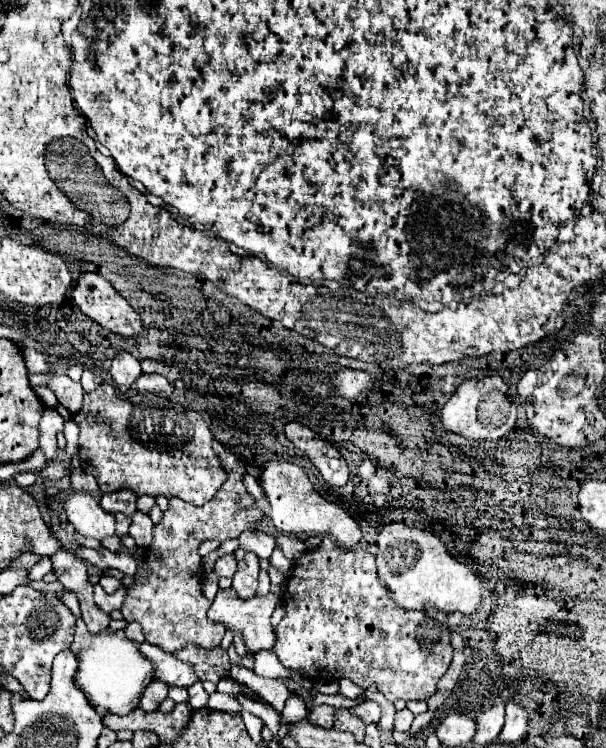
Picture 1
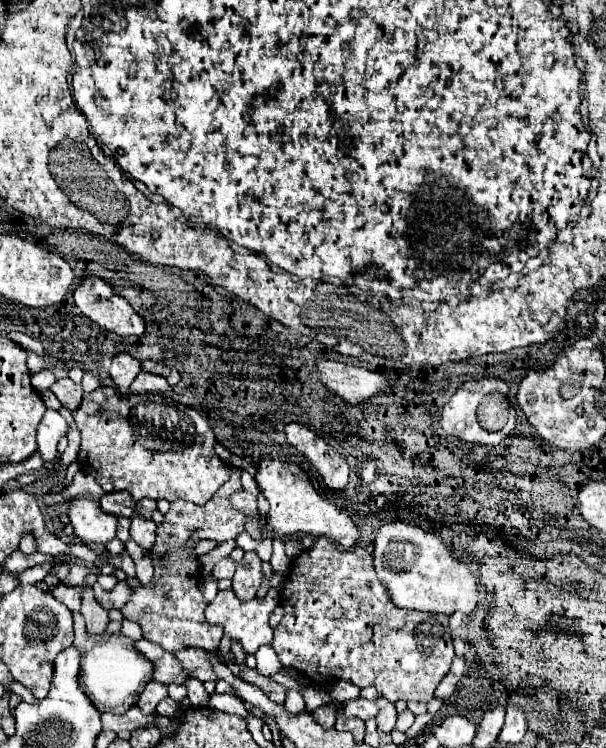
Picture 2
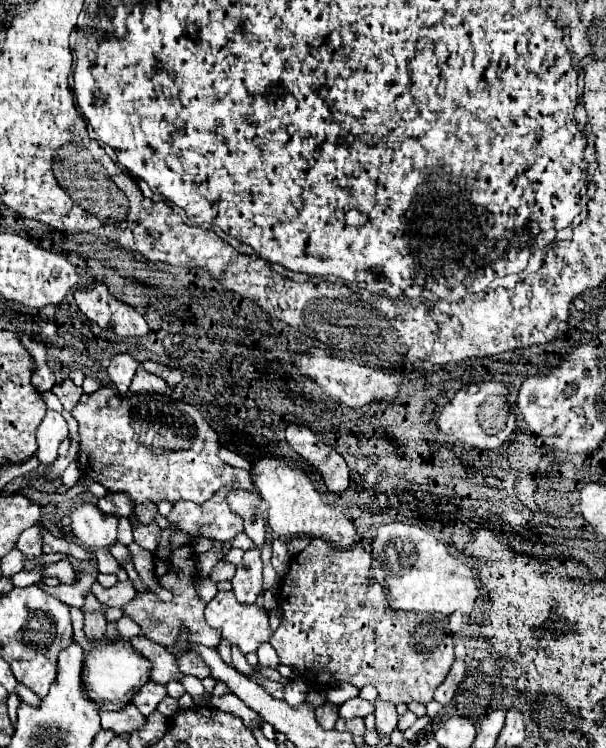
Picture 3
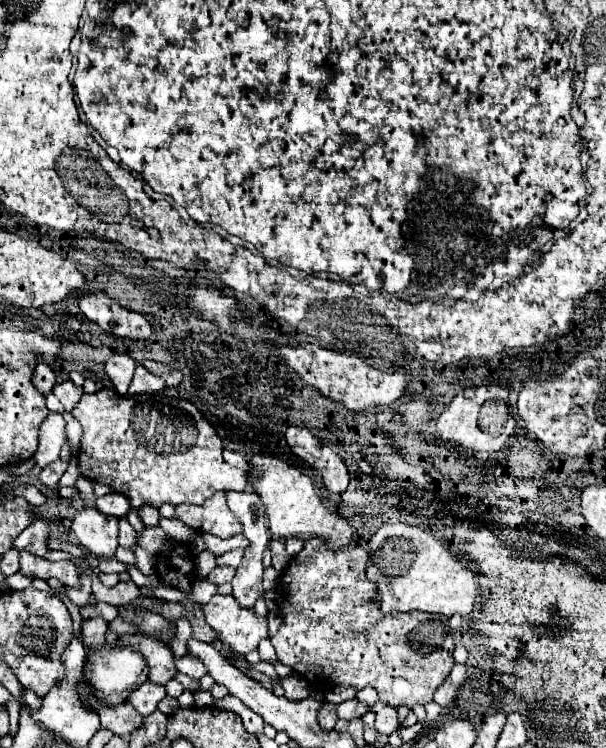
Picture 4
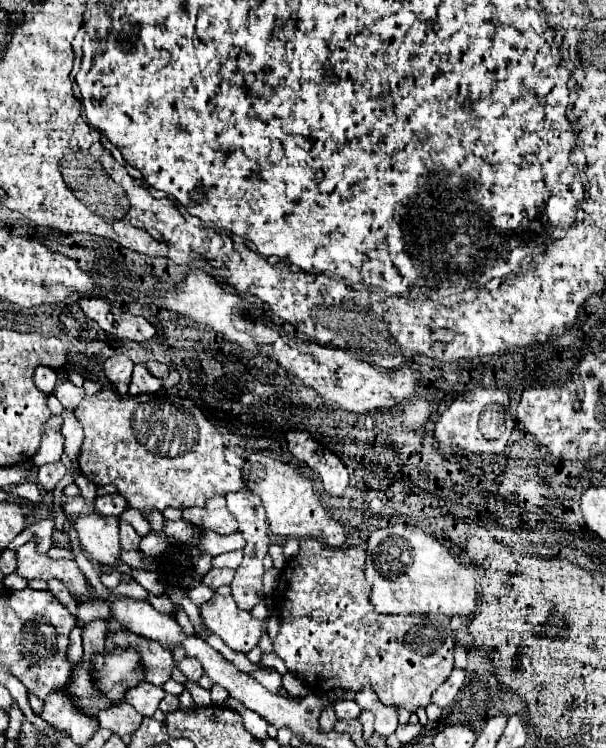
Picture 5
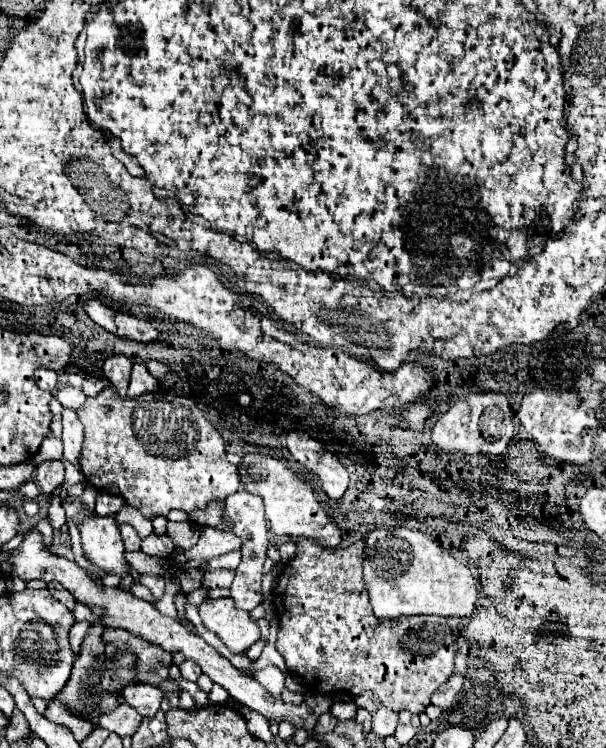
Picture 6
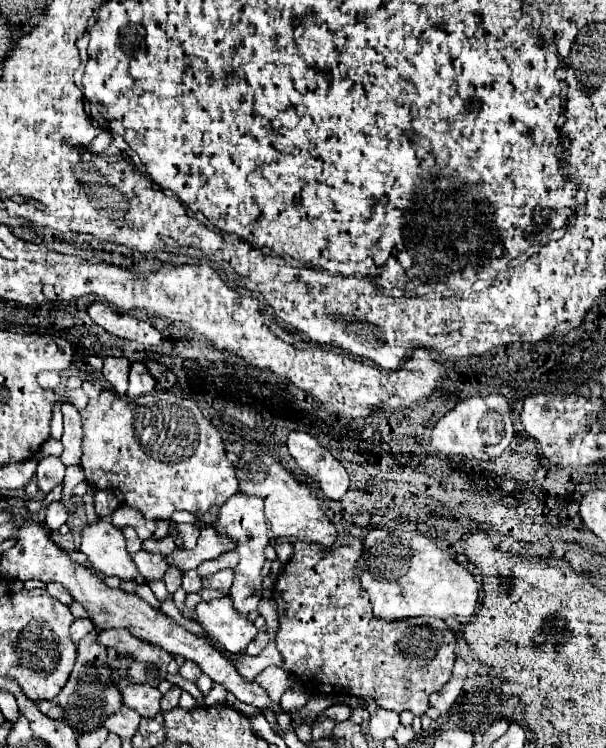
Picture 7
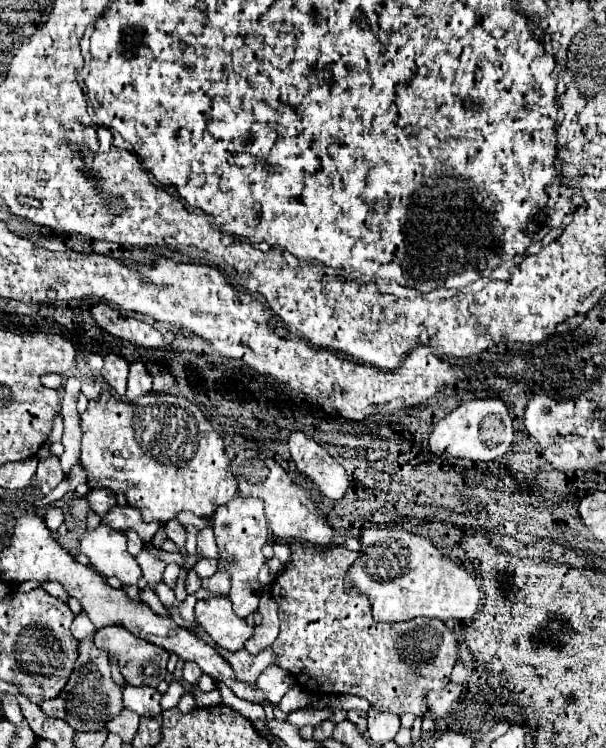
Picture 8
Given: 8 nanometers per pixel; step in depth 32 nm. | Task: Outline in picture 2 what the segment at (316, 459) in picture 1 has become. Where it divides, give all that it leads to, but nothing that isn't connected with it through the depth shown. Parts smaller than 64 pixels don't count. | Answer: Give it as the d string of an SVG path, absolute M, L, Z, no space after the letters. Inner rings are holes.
M292 422L286 426L286 438L318 468L328 488L342 490L348 484L350 468L346 460L330 444L318 438L310 428Z

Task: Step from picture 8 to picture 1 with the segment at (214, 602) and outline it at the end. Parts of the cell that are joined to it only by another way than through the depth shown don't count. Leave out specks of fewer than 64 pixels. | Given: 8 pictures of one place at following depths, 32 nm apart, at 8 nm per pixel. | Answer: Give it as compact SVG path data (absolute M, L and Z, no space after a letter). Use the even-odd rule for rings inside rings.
M226 588L226 590L218 590L218 594L208 610L208 618L226 624L226 628L232 630L234 634L242 634L248 652L254 654L260 650L272 650L272 646L276 642L276 630L270 624L270 616L272 616L276 604L278 604L278 596L272 592L266 596L252 596L250 600L242 600L232 588Z

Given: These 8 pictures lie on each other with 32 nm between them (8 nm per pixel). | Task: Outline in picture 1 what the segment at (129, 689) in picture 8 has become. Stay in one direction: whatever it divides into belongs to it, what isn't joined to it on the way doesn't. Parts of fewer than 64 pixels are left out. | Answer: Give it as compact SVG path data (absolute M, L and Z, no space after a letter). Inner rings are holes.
M152 680L150 686L148 686L148 688L144 690L144 694L142 694L140 708L142 708L144 712L154 712L154 710L158 710L160 702L162 702L166 696L168 696L168 686L162 684L162 682L158 682L158 680Z

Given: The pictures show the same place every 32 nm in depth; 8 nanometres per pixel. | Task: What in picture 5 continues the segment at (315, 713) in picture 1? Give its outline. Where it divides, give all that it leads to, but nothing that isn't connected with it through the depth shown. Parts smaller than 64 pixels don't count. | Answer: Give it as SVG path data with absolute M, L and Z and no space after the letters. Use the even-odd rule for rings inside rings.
M334 704L332 706L326 706L322 712L320 712L320 718L318 718L318 722L320 722L320 730L322 732L330 732L330 730L334 730L334 724L336 724L336 714L334 714Z

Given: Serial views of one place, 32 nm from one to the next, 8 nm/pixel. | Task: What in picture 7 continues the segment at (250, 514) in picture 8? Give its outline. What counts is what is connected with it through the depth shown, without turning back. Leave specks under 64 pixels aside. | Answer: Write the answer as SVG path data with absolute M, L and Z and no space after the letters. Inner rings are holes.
M238 492L238 494L230 496L230 500L226 500L226 504L222 504L222 508L220 508L216 528L222 528L222 534L234 538L236 544L238 544L236 550L240 554L240 564L234 570L236 576L234 576L234 582L232 582L232 588L230 588L230 598L234 600L234 608L238 612L250 614L252 610L258 608L258 602L262 600L262 576L260 576L260 570L262 570L262 566L266 562L264 548L270 542L262 500L258 496L246 496L244 492Z

